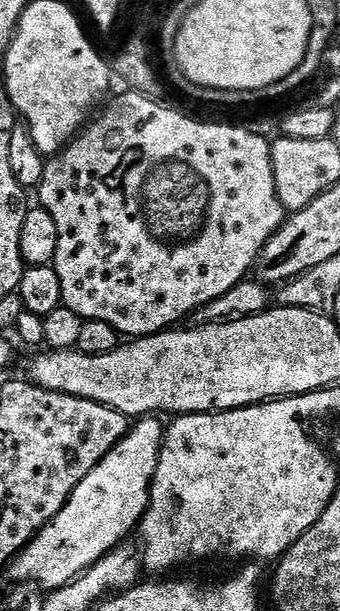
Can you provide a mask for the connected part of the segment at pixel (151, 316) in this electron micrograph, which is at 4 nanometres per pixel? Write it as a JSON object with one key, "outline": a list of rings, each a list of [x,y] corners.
{"outline":[[[127,90],[98,120],[82,127],[58,154],[49,156],[44,181],[36,188],[37,202],[56,221],[56,257],[53,266],[60,273],[62,306],[72,309],[82,320],[104,321],[122,337],[141,337],[169,331],[181,324],[182,318],[208,306],[216,297],[224,297],[228,289],[242,282],[254,270],[258,254],[286,220],[287,211],[276,197],[276,177],[272,173],[271,140],[246,127],[229,127],[226,123],[201,123],[182,111],[173,111],[157,99],[149,99],[138,91]]]}

